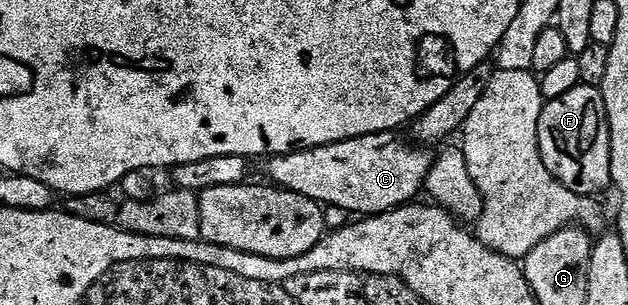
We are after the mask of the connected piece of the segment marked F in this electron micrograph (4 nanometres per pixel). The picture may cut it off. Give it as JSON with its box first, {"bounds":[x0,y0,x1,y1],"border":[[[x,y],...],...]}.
{"bounds":[538,85,611,197],"border":[[[579,85],[573,87],[568,93],[564,93],[564,97],[549,100],[540,113],[538,140],[540,141],[540,157],[544,157],[544,165],[548,165],[552,177],[556,177],[568,189],[572,189],[572,193],[598,197],[601,196],[600,193],[605,187],[611,186],[610,126],[601,87]]]}

